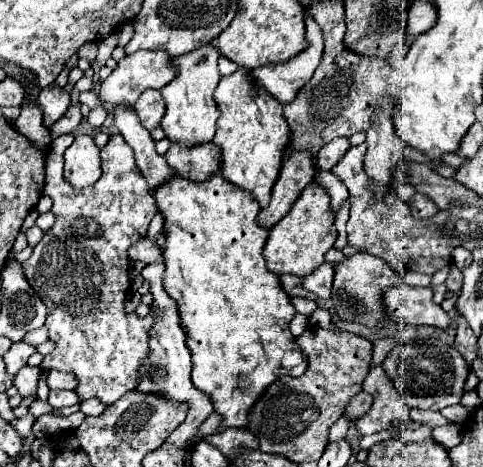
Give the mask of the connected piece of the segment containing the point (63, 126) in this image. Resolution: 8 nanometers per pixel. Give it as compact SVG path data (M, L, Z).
M77 101L77 103L73 103L73 105L67 109L67 113L61 117L61 121L53 125L51 135L53 135L53 137L59 137L59 135L73 133L73 131L77 129L79 121L81 121L81 113L79 113L79 101Z

